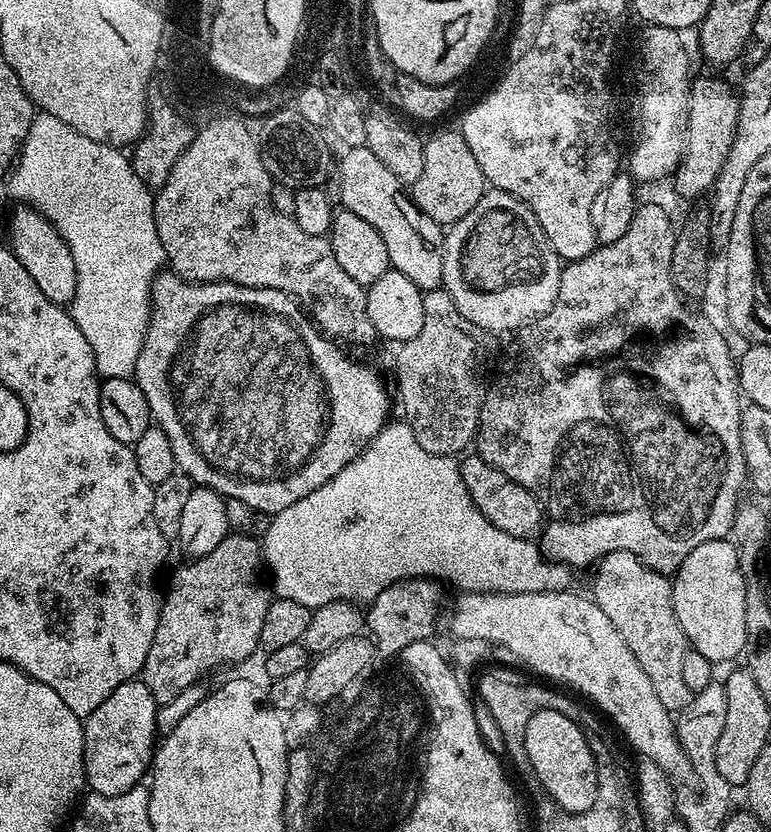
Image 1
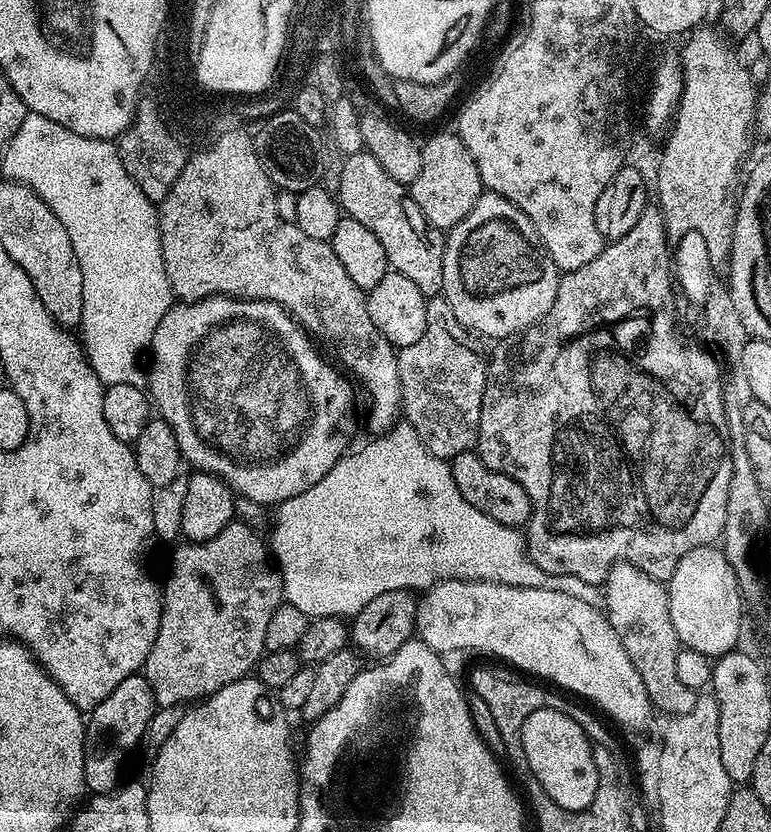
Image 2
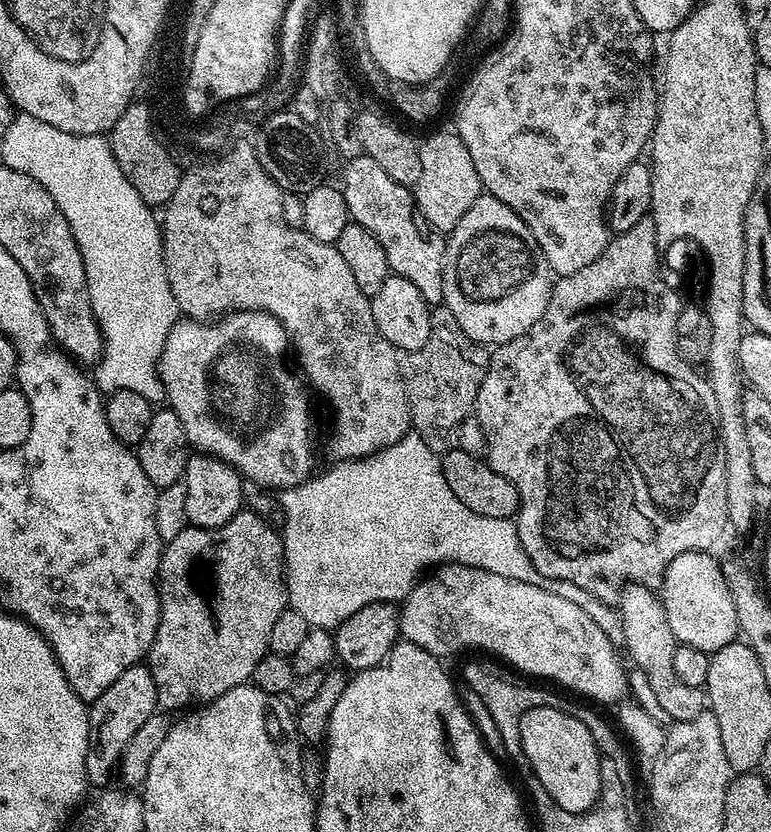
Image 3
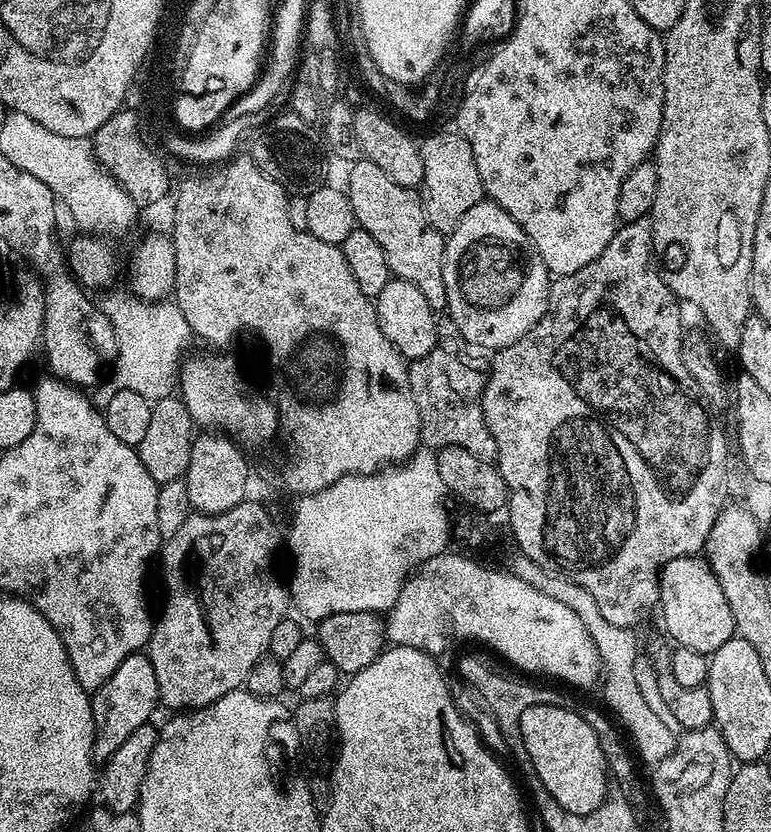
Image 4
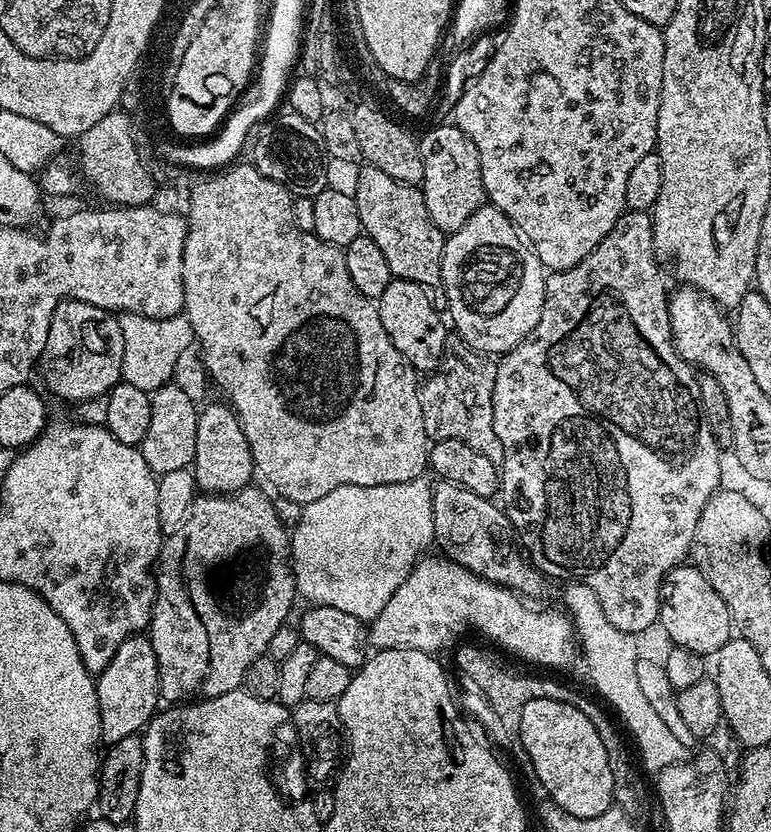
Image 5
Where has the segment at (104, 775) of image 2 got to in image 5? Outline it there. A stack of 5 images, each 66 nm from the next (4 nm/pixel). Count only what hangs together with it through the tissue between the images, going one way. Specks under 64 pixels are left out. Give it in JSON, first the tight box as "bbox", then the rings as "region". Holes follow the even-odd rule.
{"bbox":[95,635,162,745],"region":[[[147,635],[126,638],[118,646],[118,654],[110,658],[110,666],[95,677],[98,706],[100,707],[100,735],[105,745],[122,742],[122,738],[137,735],[156,715],[162,704],[158,658]],[[160,704],[160,705],[159,705]]]}

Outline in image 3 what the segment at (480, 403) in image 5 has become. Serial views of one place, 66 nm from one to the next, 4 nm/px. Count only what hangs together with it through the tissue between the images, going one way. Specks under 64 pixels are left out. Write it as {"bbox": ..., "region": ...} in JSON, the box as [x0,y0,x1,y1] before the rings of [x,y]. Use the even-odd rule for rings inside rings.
{"bbox":[403,306,486,454],"region":[[[436,306],[432,308],[430,338],[426,338],[426,346],[417,352],[407,353],[403,361],[406,394],[412,411],[412,428],[415,435],[420,436],[426,446],[430,446],[432,453],[443,454],[455,448],[477,454],[485,451],[484,431],[476,417],[476,399],[482,386],[486,360],[483,355],[480,357],[476,353],[479,352],[477,348],[477,344],[464,333],[462,326],[458,326],[458,318],[454,318],[448,308]]]}

